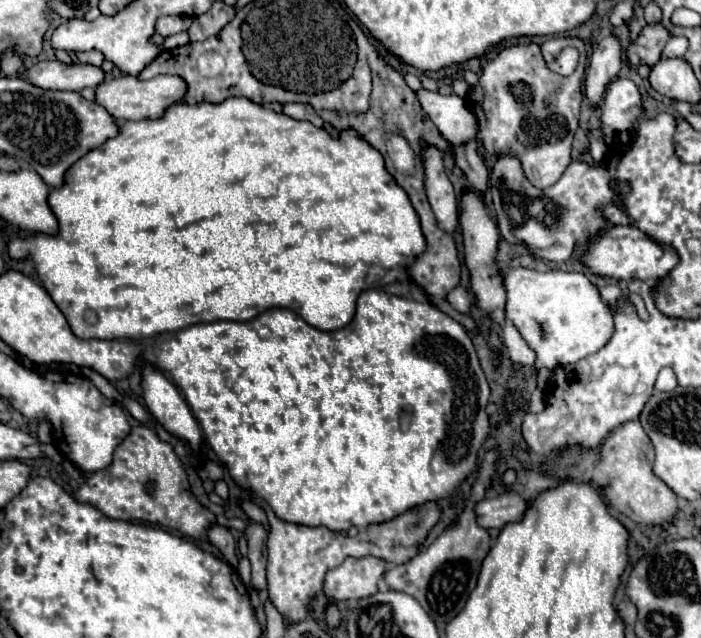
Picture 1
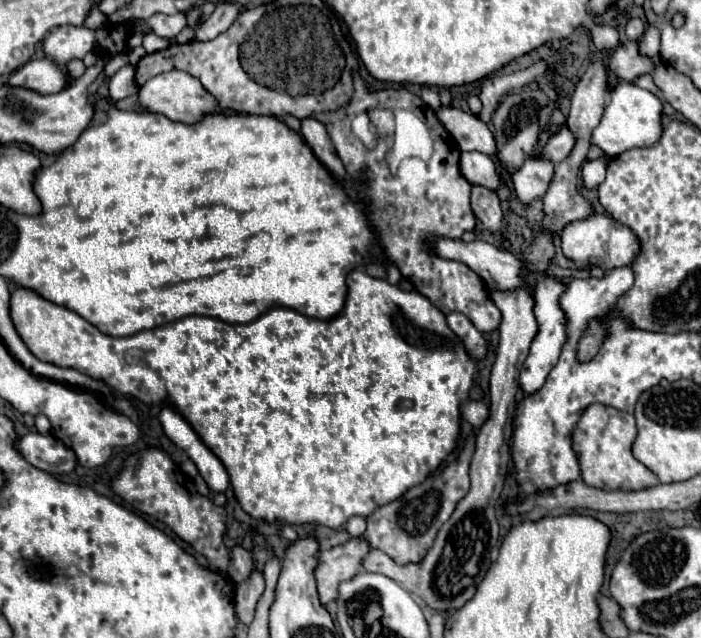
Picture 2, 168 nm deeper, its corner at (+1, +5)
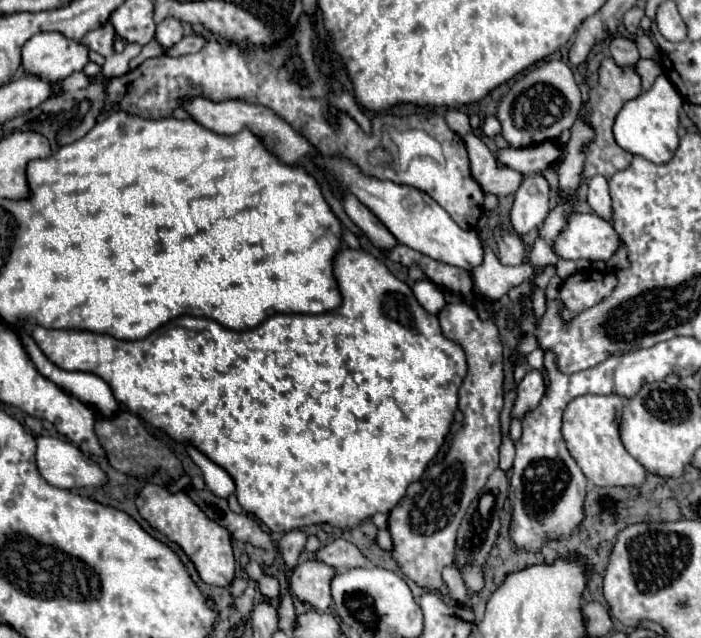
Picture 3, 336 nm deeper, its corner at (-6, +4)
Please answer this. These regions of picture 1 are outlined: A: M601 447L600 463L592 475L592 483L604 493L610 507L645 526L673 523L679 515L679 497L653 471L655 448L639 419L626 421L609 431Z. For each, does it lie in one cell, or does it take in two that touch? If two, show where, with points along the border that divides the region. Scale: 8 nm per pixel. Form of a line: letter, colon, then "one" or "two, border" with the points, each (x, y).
A: one

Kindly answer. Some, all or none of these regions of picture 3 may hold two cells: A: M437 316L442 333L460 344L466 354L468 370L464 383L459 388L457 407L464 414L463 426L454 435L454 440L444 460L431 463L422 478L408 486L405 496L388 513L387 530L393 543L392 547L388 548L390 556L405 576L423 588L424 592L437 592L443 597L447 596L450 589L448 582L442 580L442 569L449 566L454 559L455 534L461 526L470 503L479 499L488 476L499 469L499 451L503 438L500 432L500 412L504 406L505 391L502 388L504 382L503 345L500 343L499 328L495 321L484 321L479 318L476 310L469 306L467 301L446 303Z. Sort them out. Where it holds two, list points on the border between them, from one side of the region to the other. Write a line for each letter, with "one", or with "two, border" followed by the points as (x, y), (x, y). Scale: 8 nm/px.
A: one

